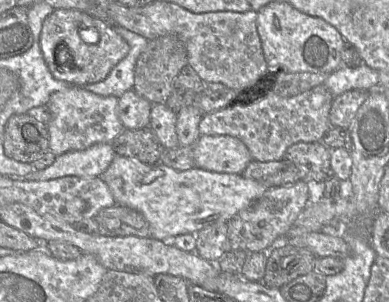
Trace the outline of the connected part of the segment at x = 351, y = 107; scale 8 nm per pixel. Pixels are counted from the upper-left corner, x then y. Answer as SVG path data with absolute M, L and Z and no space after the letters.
M356 89L334 97L329 112L330 125L348 129L368 95L369 90Z

